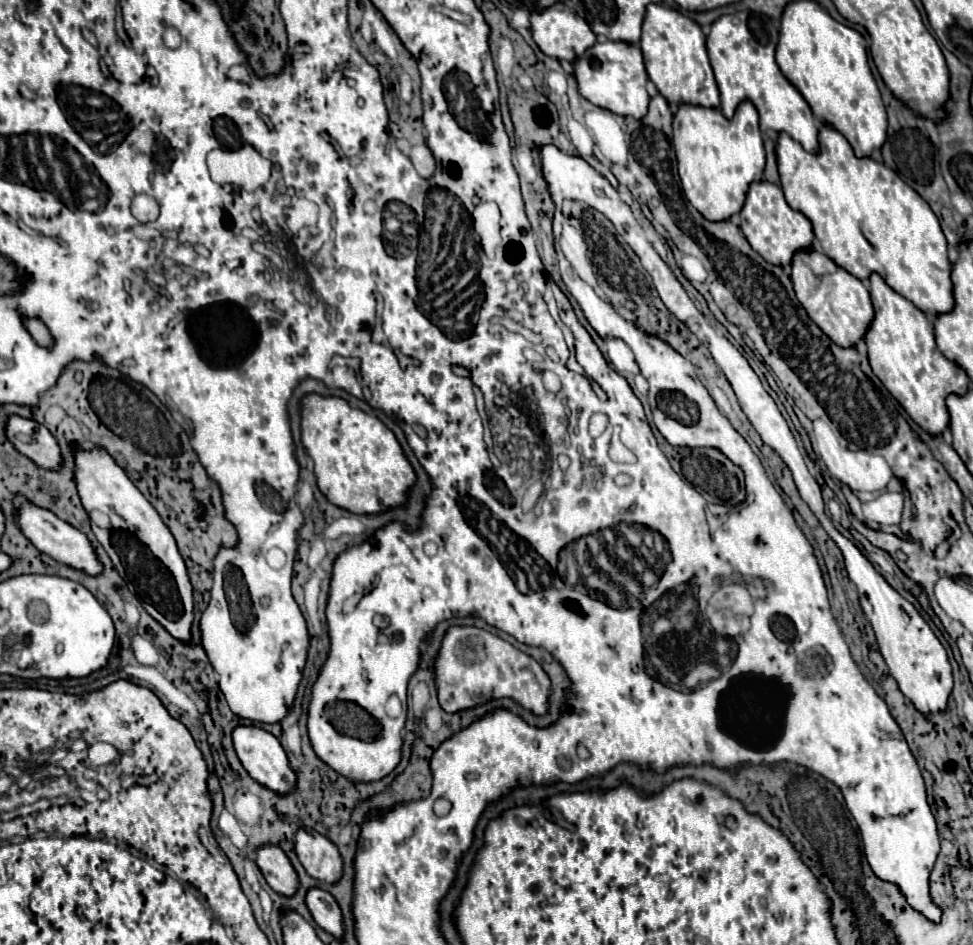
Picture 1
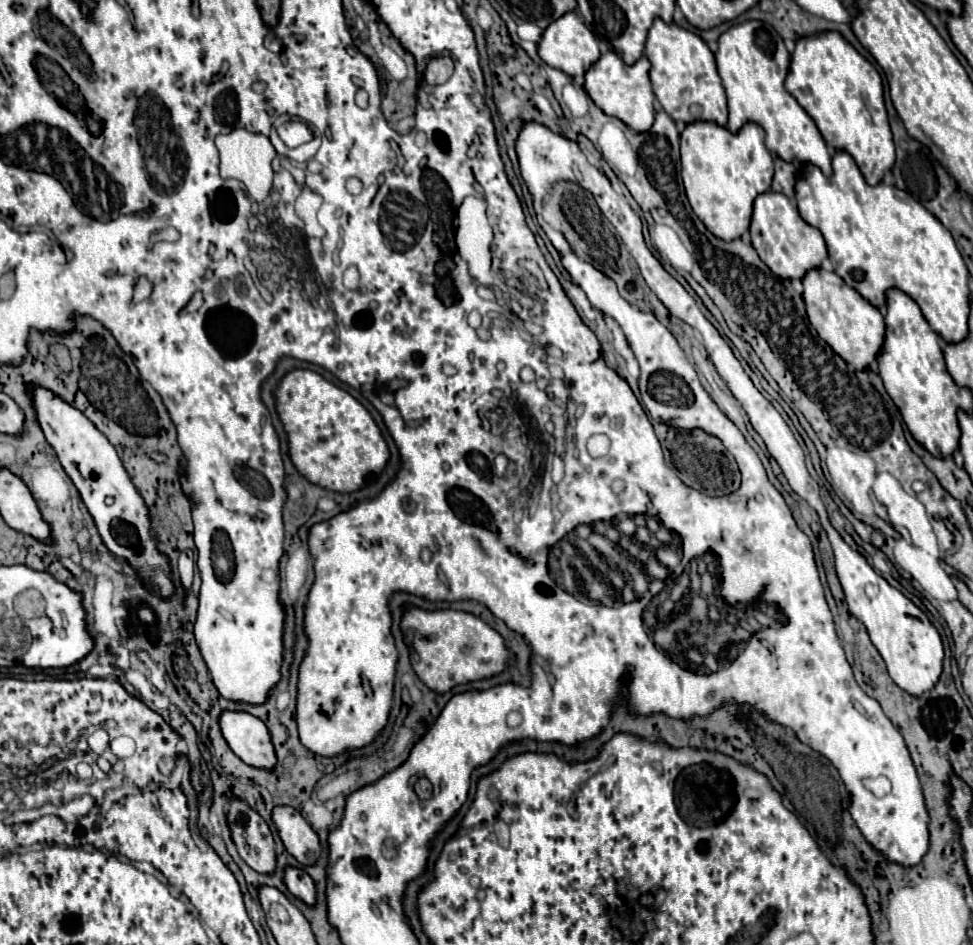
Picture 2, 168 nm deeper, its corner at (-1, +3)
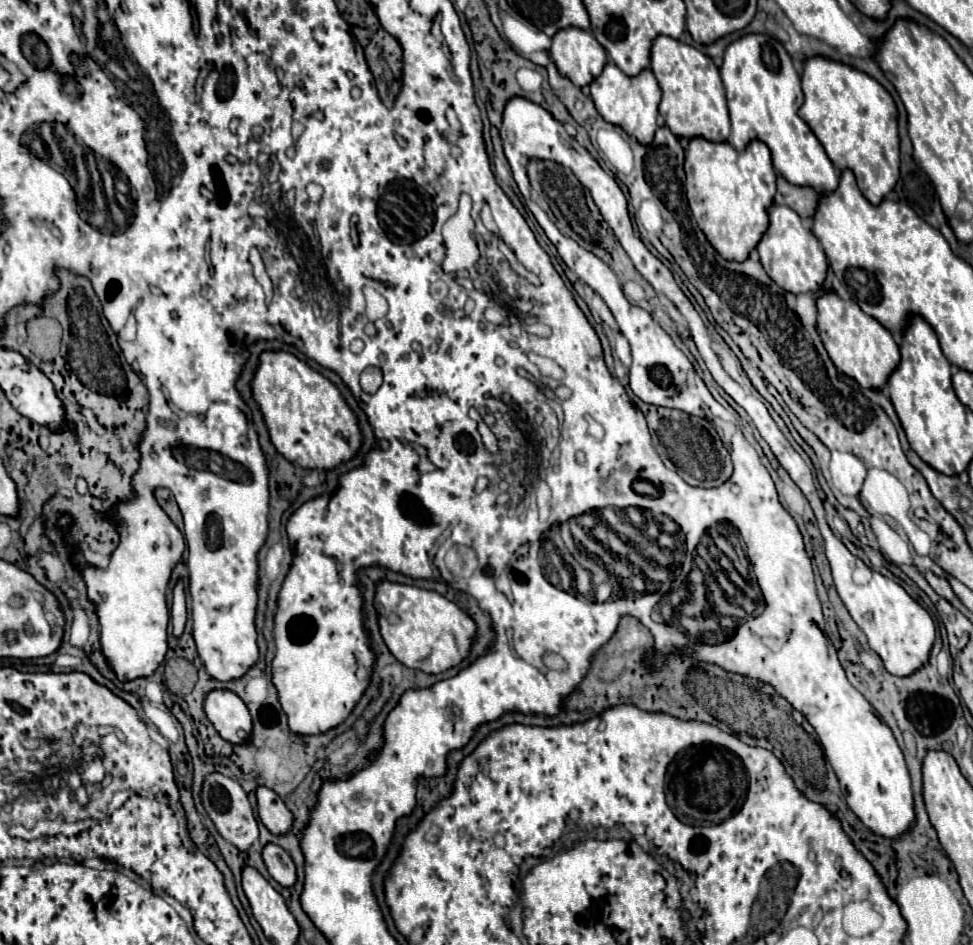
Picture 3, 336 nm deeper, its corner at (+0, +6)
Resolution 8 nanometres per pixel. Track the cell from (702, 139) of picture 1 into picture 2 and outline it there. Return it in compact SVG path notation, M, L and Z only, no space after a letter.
M695 121L685 125L681 133L681 177L685 185L687 199L695 211L695 215L705 223L705 227L719 239L731 241L741 237L749 229L751 219L751 203L755 195L767 191L773 179L773 157L765 147L765 131L761 125L749 121L737 133L713 123L713 121Z

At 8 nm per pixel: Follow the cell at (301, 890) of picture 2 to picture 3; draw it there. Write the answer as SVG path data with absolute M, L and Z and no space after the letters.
M266 844L262 848L262 858L264 858L268 874L278 884L294 884L296 882L296 866L286 850L282 850L276 844Z

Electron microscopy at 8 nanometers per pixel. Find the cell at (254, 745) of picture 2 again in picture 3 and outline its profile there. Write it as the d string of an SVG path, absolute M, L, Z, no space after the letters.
M212 690L206 694L204 712L216 732L232 742L242 744L250 738L252 718L246 704L230 690Z

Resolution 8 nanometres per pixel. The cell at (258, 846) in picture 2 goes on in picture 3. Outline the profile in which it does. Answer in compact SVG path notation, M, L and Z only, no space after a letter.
M212 772L206 776L206 780L202 782L202 806L206 810L206 814L212 818L216 830L220 832L220 836L228 842L232 842L238 850L246 852L256 840L258 840L258 824L256 818L252 814L252 806L248 802L246 792L242 790L242 786L218 772Z

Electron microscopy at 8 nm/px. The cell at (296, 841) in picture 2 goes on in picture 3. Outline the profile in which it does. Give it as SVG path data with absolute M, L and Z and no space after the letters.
M258 786L256 800L258 800L258 816L272 834L284 834L290 830L292 814L274 790L266 786Z

